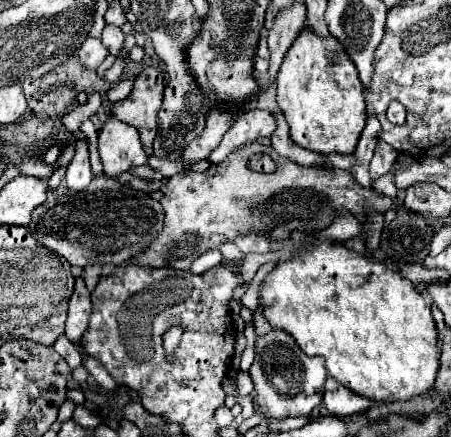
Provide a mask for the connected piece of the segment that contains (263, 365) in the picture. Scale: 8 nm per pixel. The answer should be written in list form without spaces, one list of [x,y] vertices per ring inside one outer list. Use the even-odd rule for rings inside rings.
[[[271,329],[263,339],[257,339],[257,355],[249,369],[255,385],[257,413],[269,421],[283,421],[287,417],[309,415],[321,401],[325,393],[325,359],[307,357],[285,331]]]

